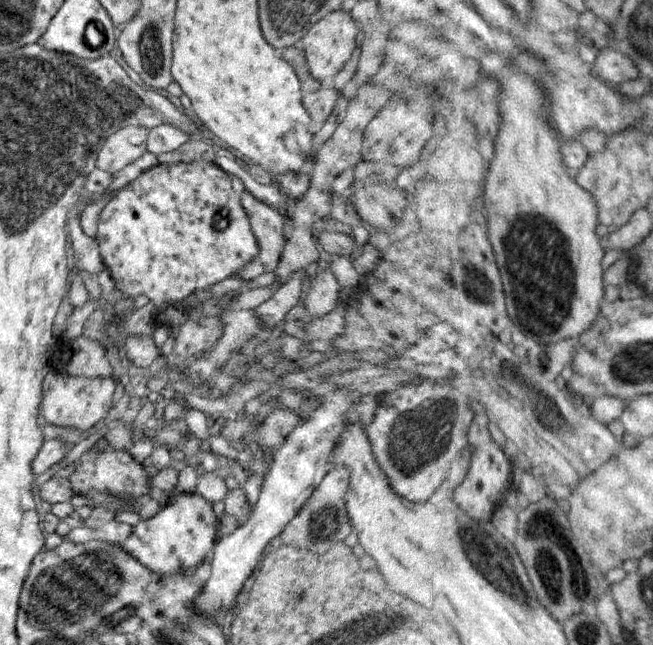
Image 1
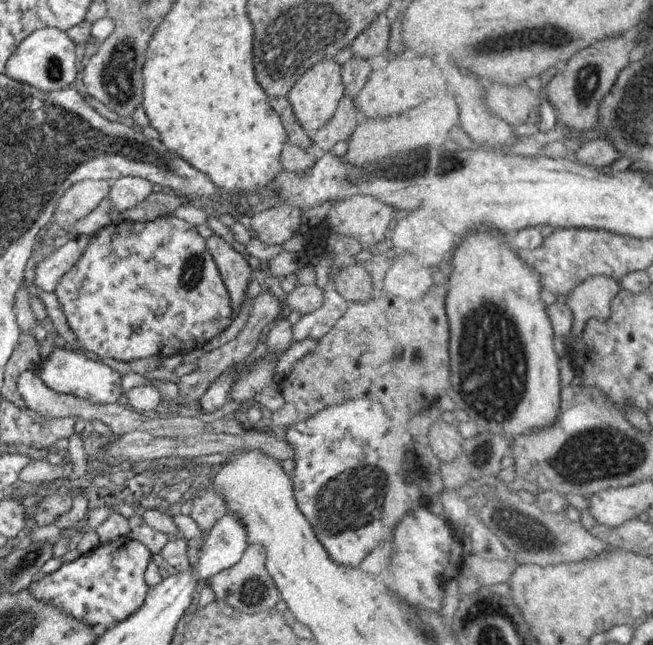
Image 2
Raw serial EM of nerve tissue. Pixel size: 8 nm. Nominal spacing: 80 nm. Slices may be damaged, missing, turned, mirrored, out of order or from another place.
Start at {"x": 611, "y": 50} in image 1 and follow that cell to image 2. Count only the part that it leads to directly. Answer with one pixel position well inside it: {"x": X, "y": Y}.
{"x": 599, "y": 154}

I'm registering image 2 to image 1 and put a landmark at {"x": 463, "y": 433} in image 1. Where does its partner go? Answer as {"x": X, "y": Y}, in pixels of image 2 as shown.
{"x": 395, "y": 510}

